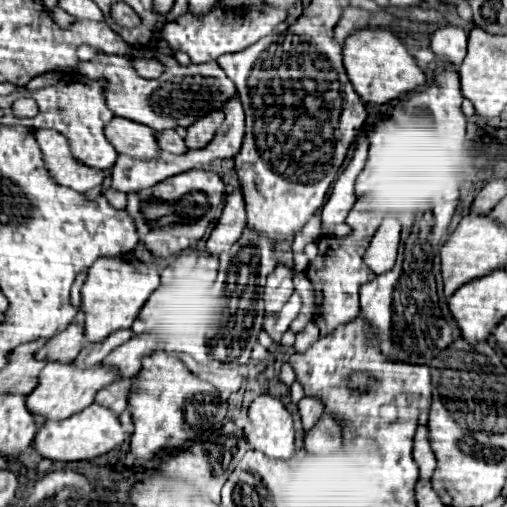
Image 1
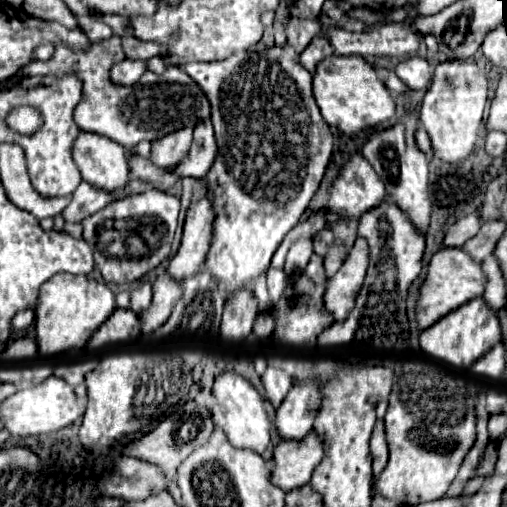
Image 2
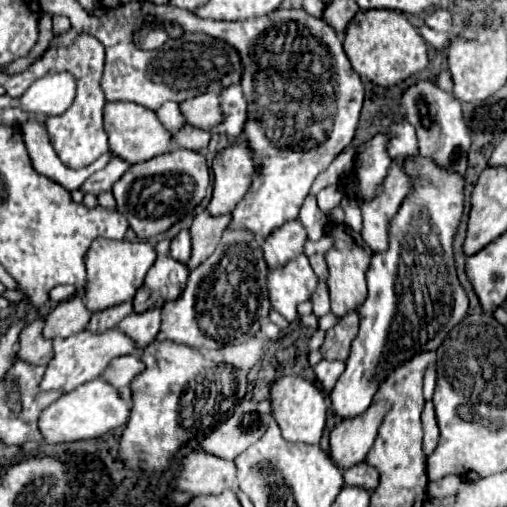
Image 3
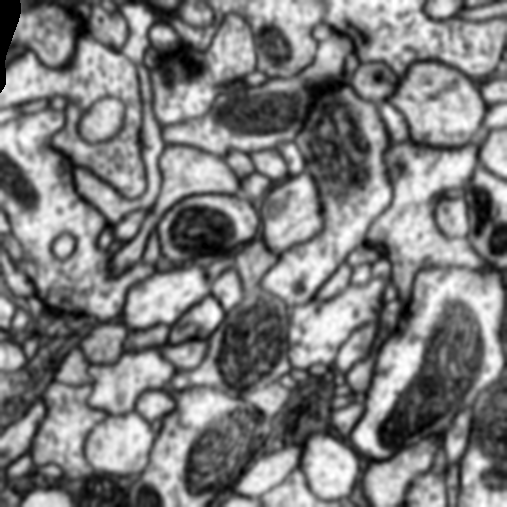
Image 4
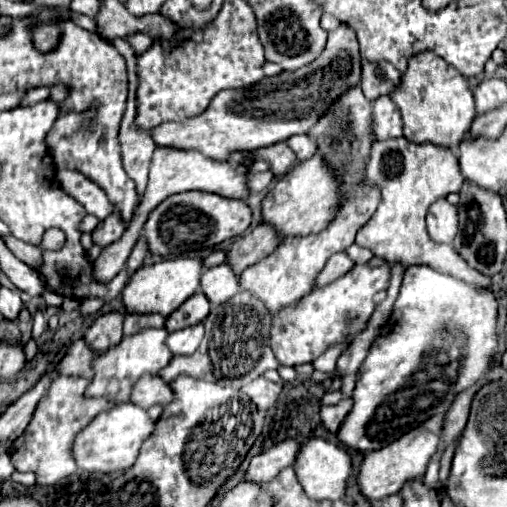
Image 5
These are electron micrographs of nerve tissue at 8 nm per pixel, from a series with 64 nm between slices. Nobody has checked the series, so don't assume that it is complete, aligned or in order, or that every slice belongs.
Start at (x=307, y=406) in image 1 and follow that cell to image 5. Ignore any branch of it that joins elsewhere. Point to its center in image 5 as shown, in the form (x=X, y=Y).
(x=333, y=415)

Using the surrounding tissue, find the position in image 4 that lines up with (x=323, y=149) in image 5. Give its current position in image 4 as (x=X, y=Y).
(x=319, y=157)

